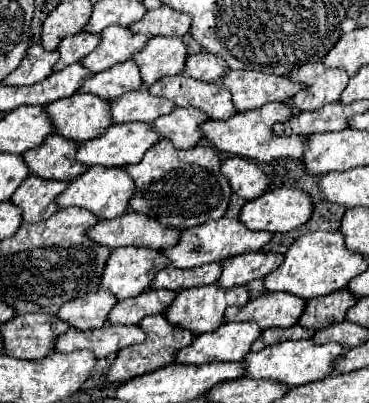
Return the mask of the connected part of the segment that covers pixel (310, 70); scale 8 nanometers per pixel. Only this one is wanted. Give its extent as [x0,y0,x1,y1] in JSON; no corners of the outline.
[287,63,349,111]

